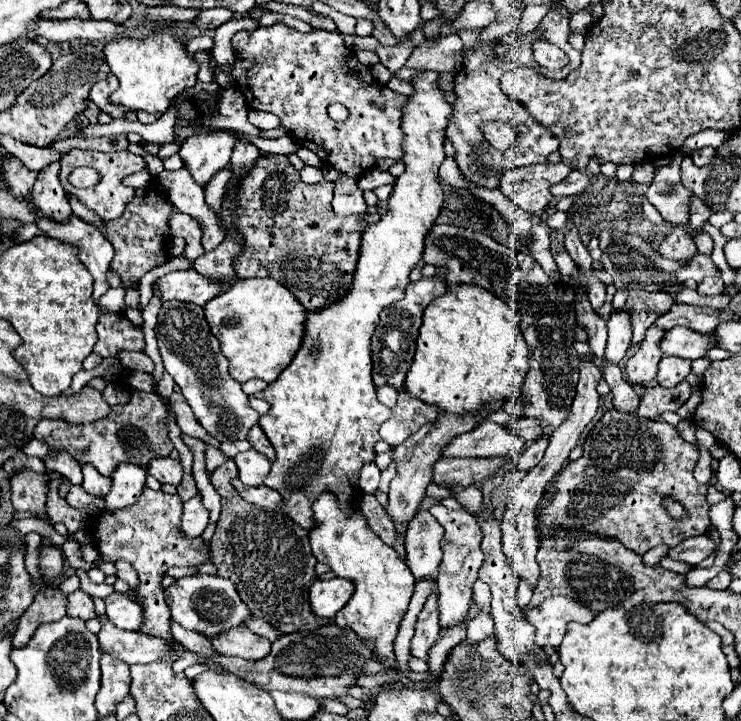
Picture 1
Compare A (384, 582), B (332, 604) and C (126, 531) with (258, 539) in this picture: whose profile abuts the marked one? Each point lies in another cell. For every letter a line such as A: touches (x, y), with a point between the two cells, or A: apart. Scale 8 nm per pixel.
A: touches (311, 547)
B: touches (312, 608)
C: touches (209, 551)

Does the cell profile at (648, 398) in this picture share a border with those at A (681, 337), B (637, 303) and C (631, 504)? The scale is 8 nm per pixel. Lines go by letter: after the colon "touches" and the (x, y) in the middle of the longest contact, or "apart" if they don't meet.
A: apart
B: apart
C: touches (645, 417)

